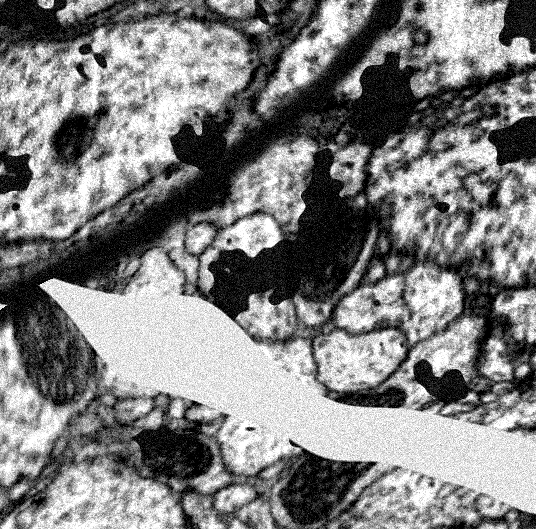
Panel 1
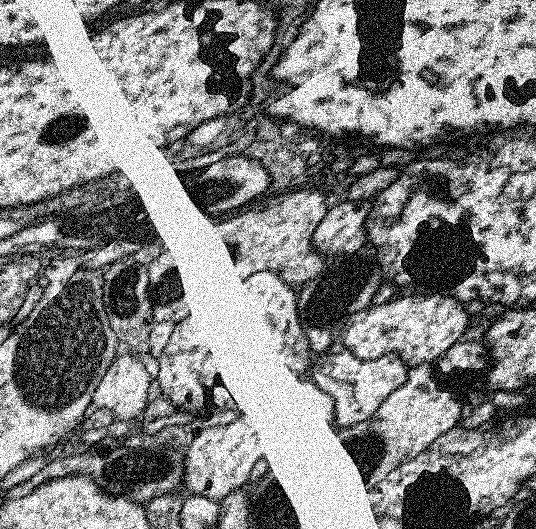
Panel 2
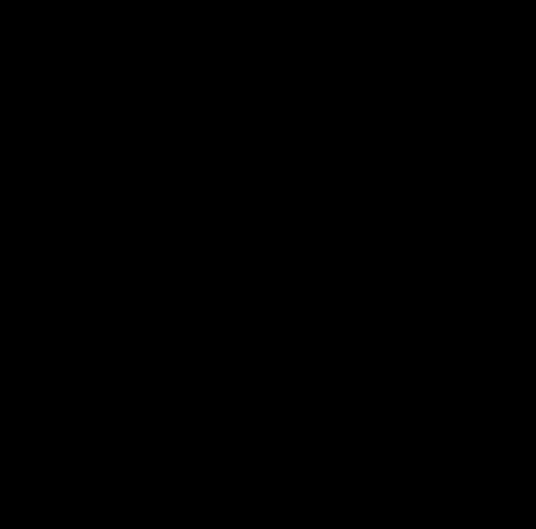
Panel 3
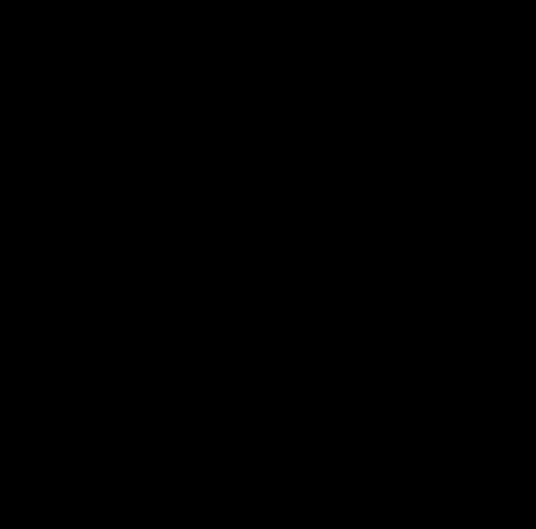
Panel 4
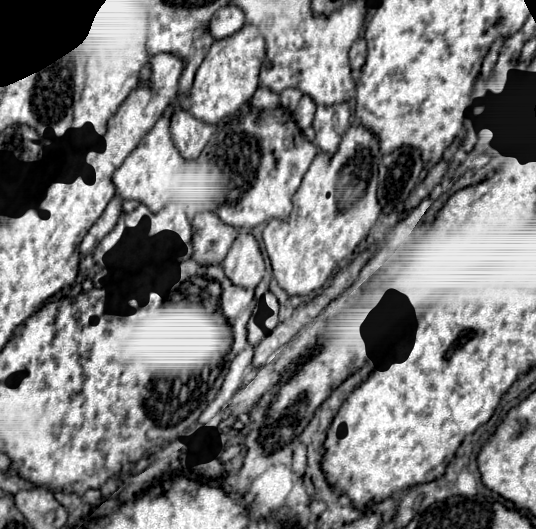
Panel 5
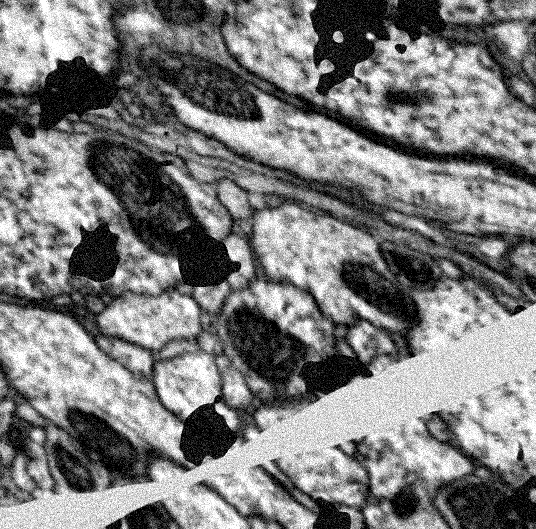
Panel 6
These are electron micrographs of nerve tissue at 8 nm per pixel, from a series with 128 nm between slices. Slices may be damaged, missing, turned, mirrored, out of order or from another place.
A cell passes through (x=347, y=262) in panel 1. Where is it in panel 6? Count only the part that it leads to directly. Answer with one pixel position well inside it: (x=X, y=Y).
(x=210, y=291)

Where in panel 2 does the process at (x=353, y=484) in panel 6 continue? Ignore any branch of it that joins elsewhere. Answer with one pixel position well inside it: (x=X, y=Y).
(x=221, y=459)

